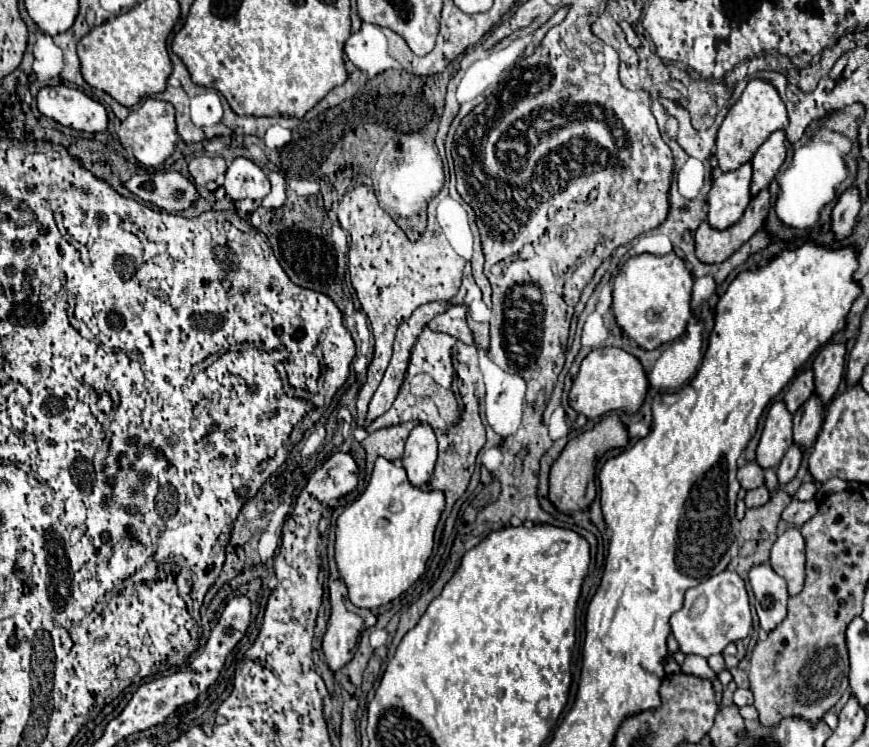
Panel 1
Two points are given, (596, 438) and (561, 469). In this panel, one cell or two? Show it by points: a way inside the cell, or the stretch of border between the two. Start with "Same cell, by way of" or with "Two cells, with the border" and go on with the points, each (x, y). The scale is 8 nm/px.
Same cell, by way of (575, 450)

